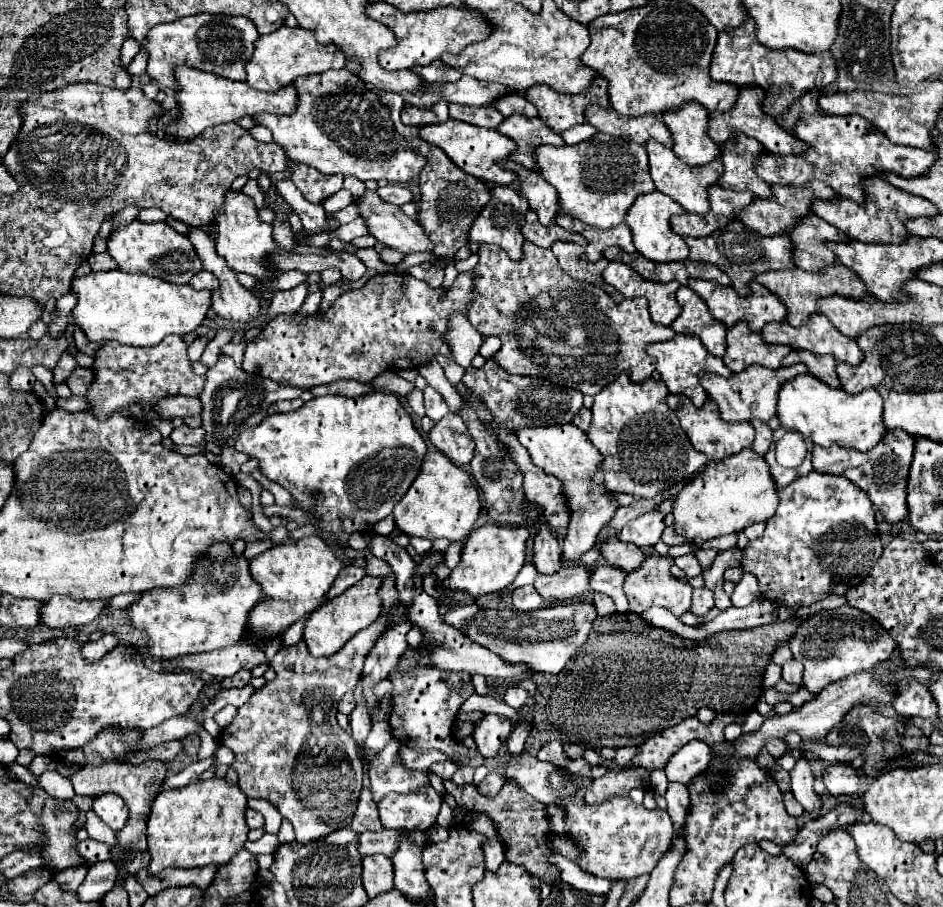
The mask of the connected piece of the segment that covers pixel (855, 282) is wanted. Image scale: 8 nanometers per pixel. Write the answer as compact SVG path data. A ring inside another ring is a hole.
M835 264L835 266L827 268L821 274L805 272L801 268L793 268L793 270L769 270L769 272L759 274L755 280L759 284L765 284L765 288L769 288L771 292L775 292L781 298L781 302L789 310L787 322L791 326L805 326L809 316L819 312L817 304L819 304L821 298L843 296L843 298L851 298L851 300L863 300L863 298L869 296L869 292L865 292L865 286L861 284L857 272L849 272L849 268L845 268L843 264Z

